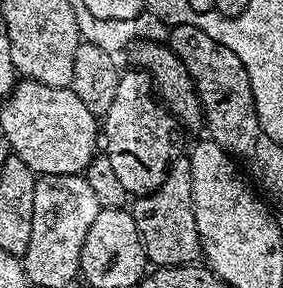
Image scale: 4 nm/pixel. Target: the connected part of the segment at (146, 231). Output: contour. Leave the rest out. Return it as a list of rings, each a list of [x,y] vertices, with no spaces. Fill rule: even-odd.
[[[189,156],[175,159],[164,183],[156,191],[139,196],[132,212],[140,231],[147,262],[151,266],[189,265],[199,260],[202,252],[202,236],[196,231],[196,215],[192,199],[192,175]]]

